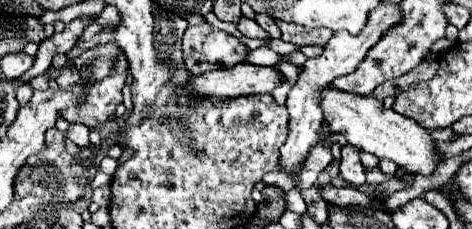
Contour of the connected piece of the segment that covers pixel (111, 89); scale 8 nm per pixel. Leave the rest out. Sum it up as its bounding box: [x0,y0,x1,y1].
[60,53,128,127]

